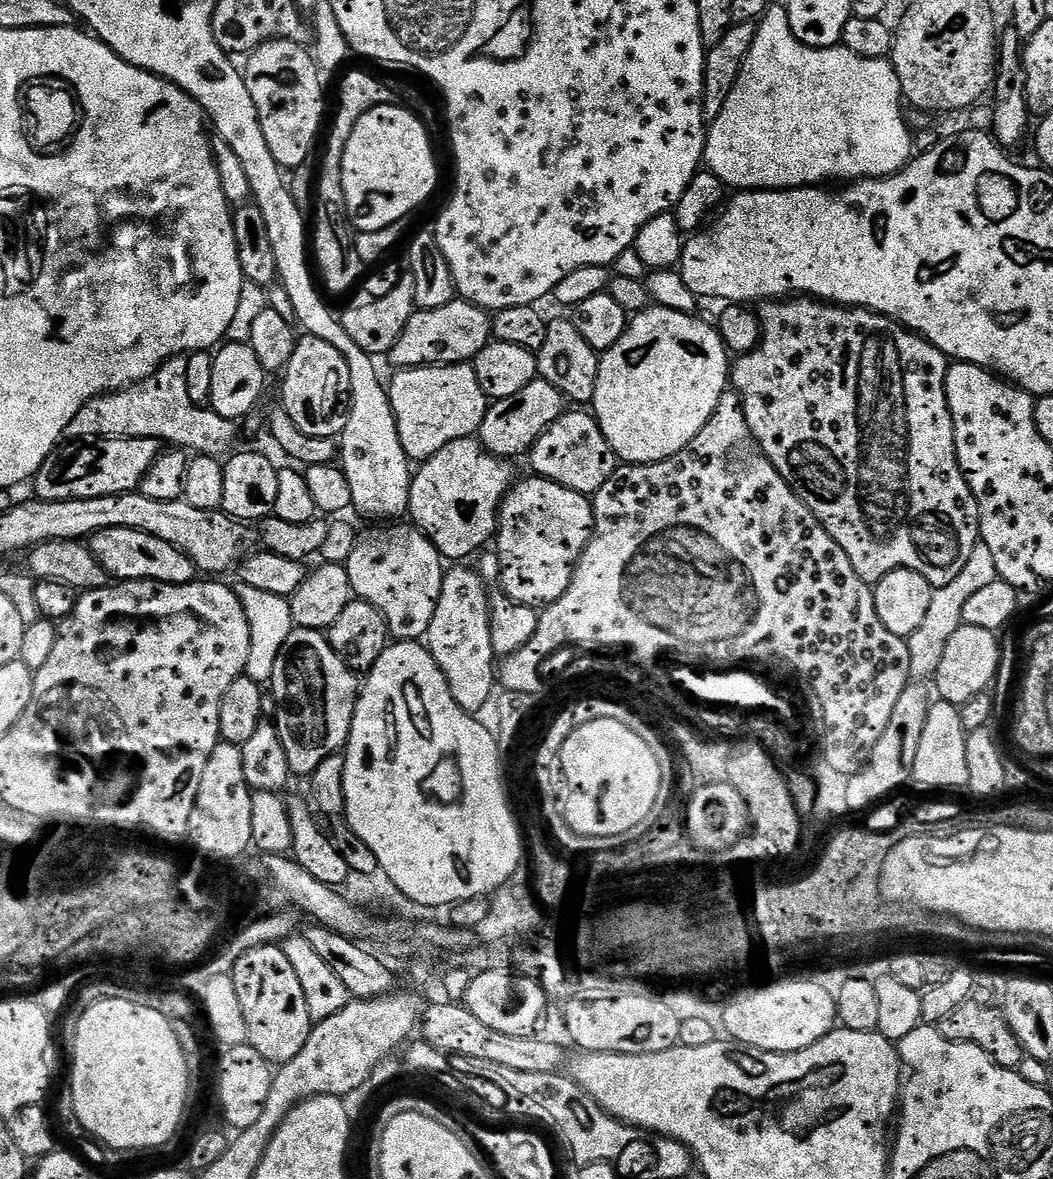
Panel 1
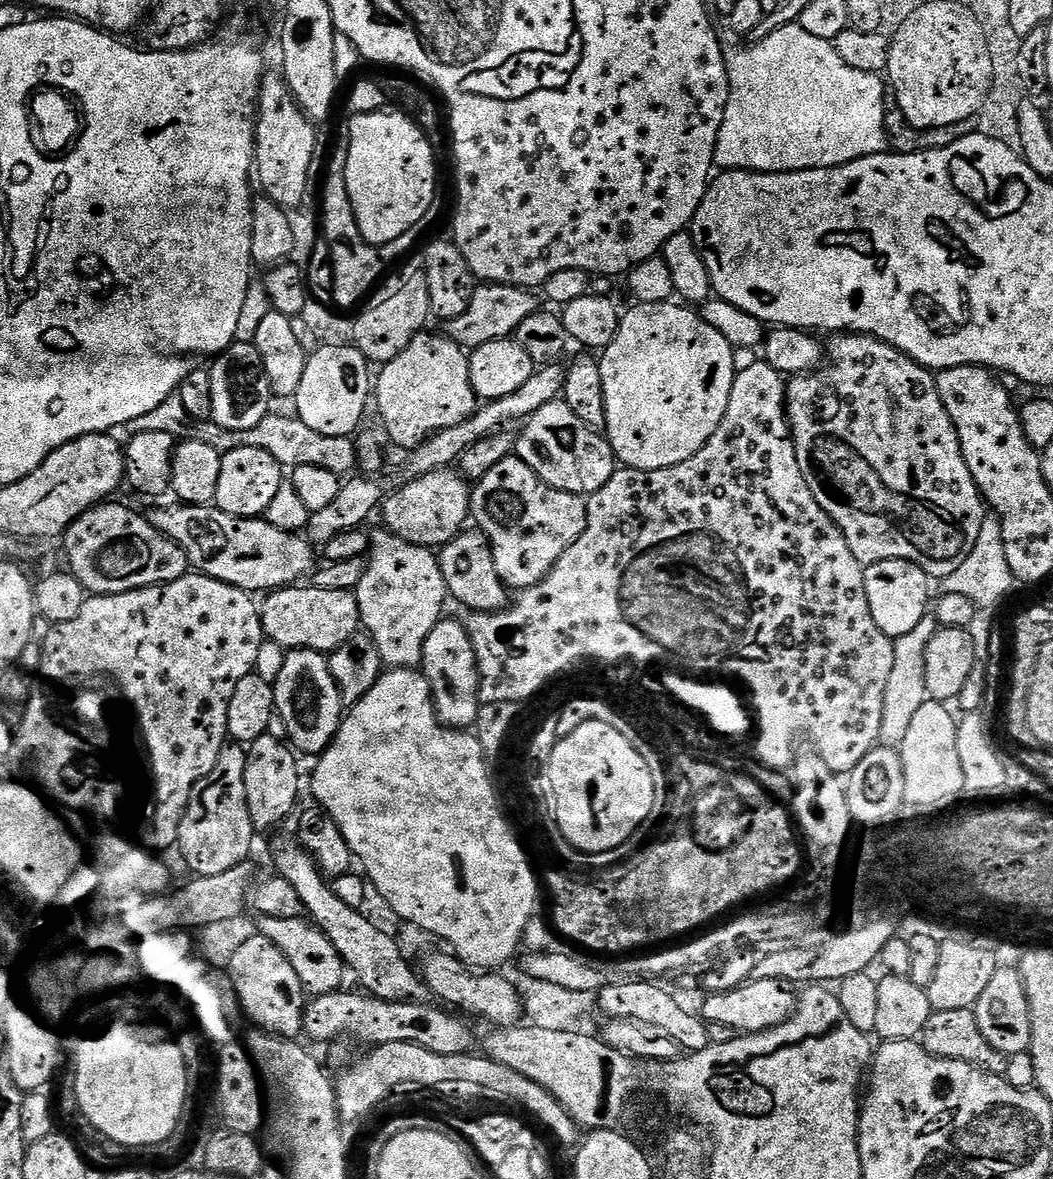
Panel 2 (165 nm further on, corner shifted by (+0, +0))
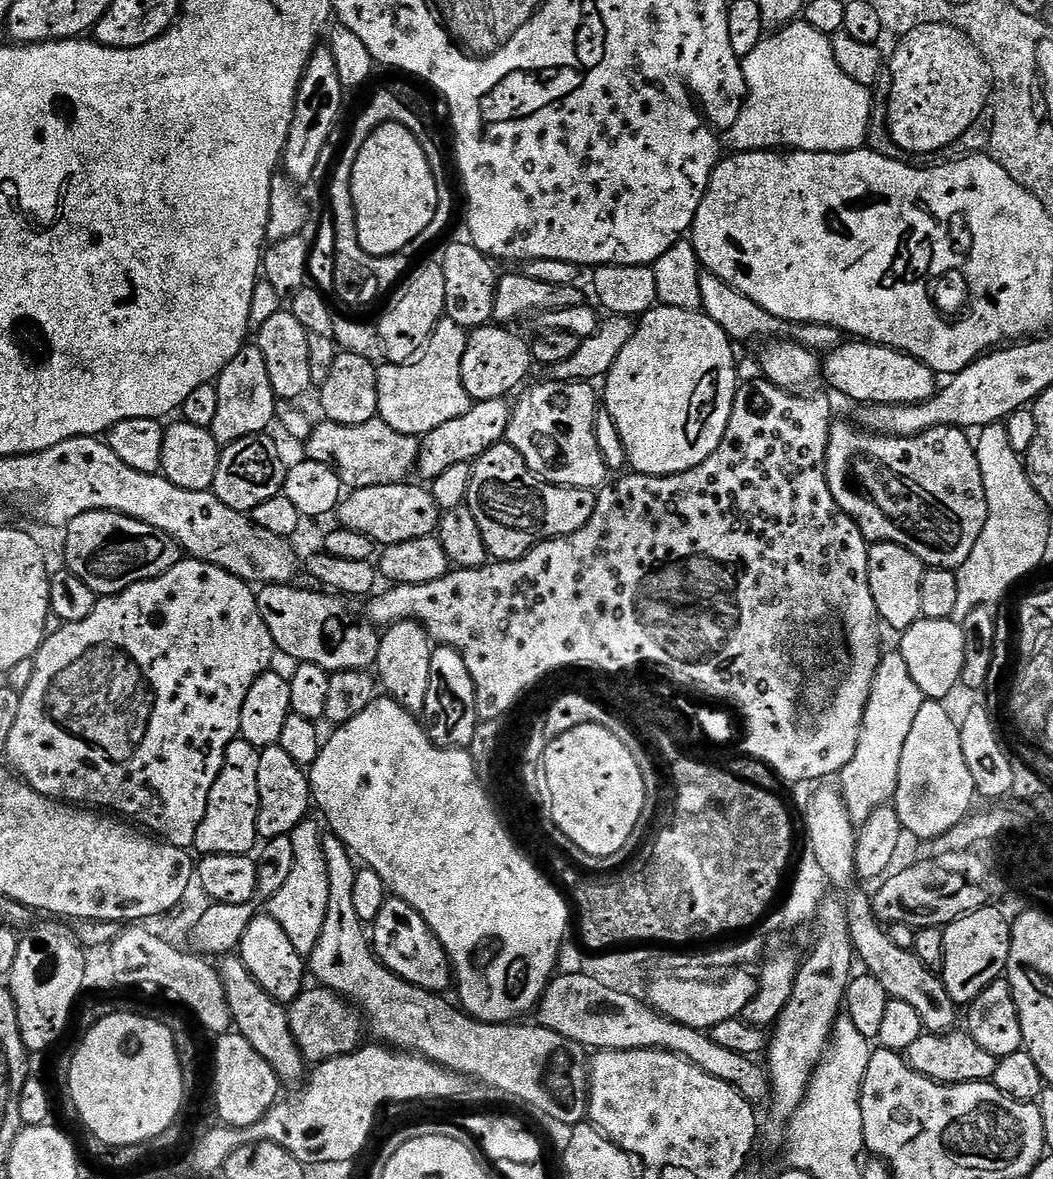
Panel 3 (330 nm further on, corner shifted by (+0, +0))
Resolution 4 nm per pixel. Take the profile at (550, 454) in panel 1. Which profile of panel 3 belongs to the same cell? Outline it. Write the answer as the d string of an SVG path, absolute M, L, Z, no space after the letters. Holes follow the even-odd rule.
M545 380L545 384L525 387L519 393L520 401L512 404L507 443L522 454L526 466L541 480L562 488L599 489L610 473L594 438L597 389L595 392L591 383L578 380Z

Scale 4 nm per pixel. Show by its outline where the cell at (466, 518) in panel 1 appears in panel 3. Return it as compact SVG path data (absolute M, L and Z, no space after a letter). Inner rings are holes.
M405 482L402 484L387 484L386 486L366 486L349 491L341 499L338 509L339 527L358 530L358 534L366 534L373 544L377 546L387 546L390 544L401 544L410 542L414 538L426 538L433 535L439 529L442 510L434 502L431 491L419 483Z

